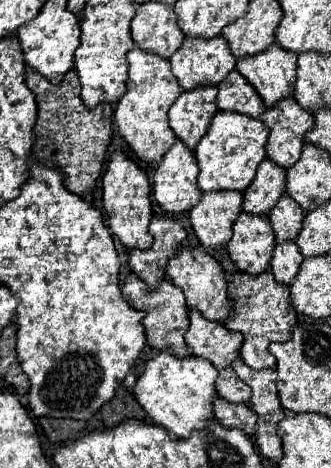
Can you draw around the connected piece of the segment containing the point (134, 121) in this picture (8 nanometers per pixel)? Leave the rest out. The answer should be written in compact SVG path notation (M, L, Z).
M130 49L126 53L130 71L126 81L126 93L114 107L114 119L118 123L120 135L134 149L134 153L146 163L160 163L164 153L176 141L176 135L168 121L168 109L180 95L180 85L170 71L170 61L156 53L144 53L144 49Z

